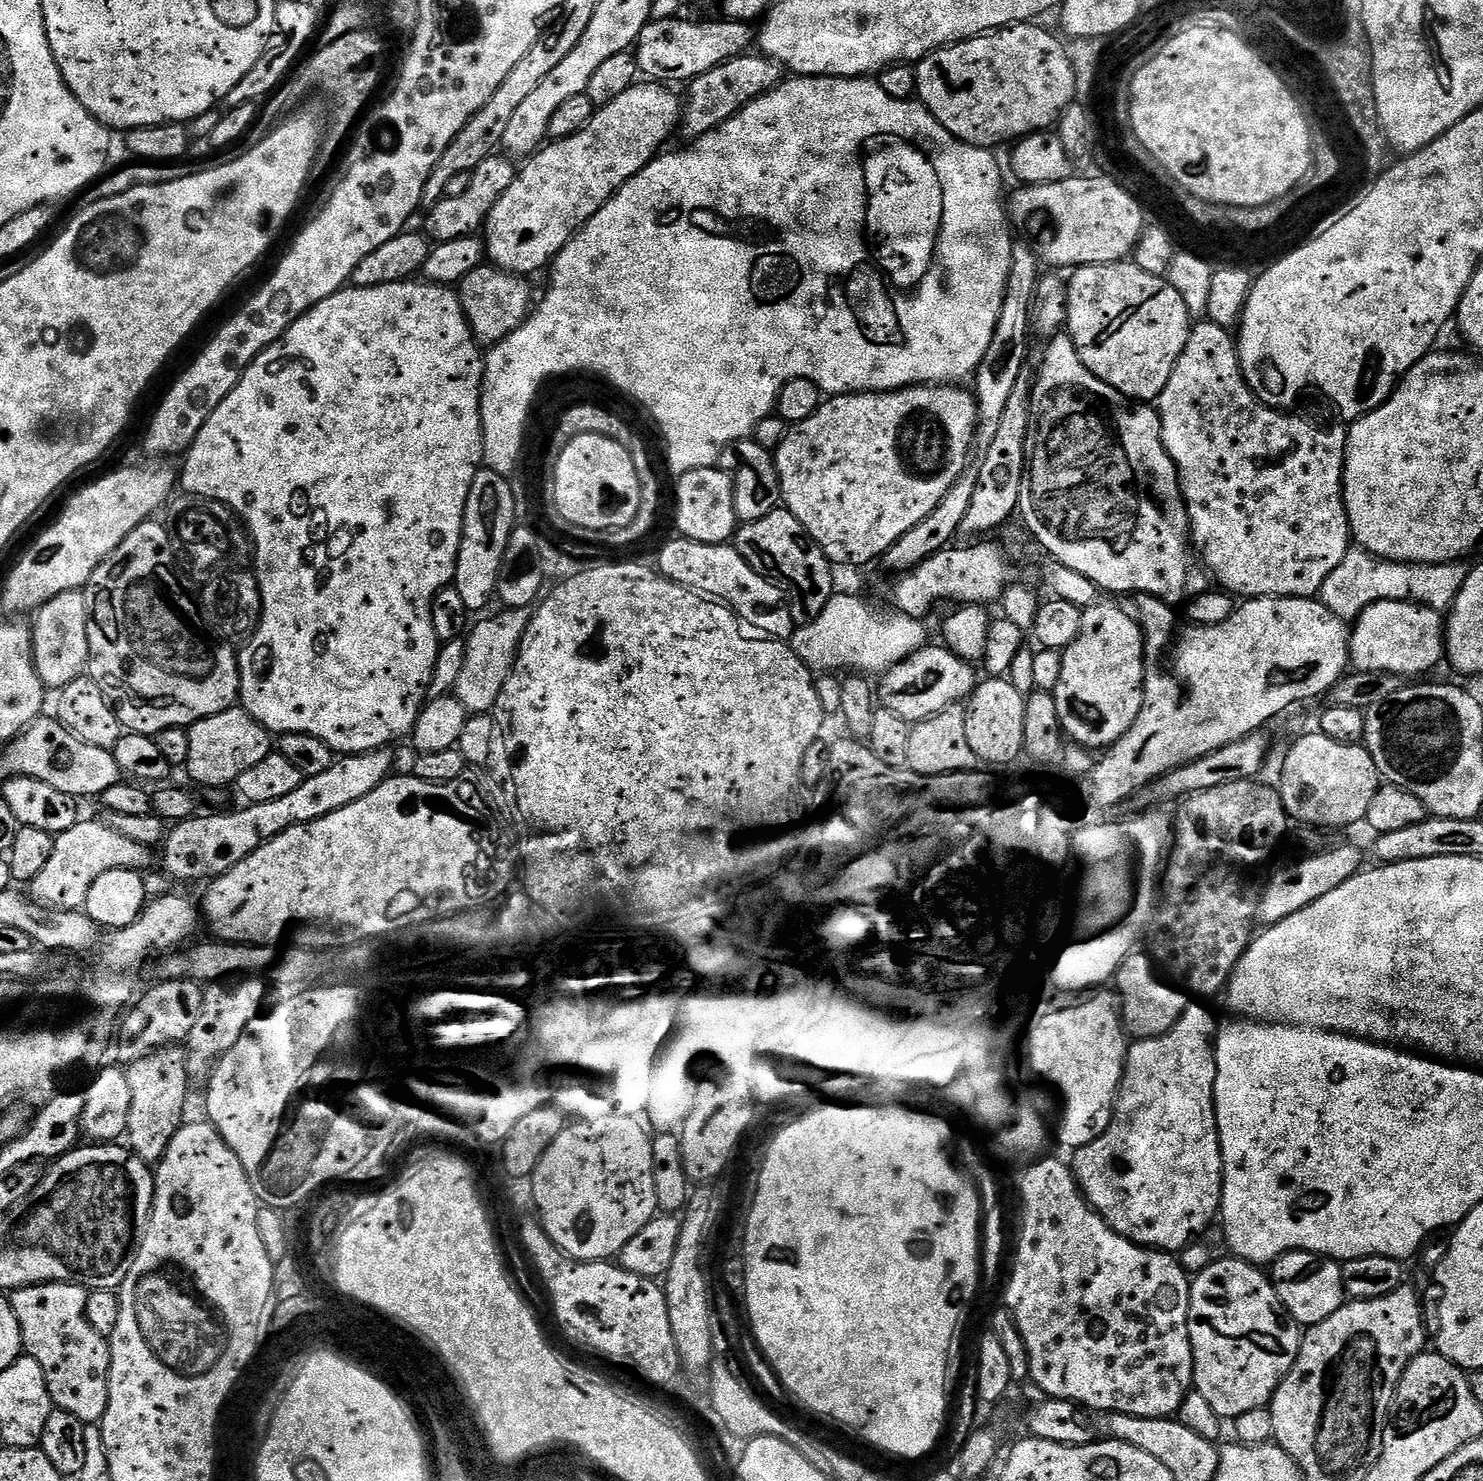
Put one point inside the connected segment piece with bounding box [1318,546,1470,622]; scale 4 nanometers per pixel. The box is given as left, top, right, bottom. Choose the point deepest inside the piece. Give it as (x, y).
(1361, 579)

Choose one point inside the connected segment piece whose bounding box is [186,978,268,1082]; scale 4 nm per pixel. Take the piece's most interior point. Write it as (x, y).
(227, 1007)

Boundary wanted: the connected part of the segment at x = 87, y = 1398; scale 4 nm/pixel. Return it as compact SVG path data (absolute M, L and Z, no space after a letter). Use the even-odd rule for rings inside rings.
M52 1280L49 1284L31 1284L15 1289L10 1299L18 1318L18 1326L22 1330L24 1352L34 1358L38 1366L42 1366L42 1374L46 1374L46 1386L50 1390L53 1405L59 1411L74 1414L74 1418L78 1418L86 1426L96 1426L106 1414L106 1406L110 1406L112 1346L109 1337L98 1334L98 1330L90 1326L90 1318L86 1318L88 1293L89 1289L81 1284Z

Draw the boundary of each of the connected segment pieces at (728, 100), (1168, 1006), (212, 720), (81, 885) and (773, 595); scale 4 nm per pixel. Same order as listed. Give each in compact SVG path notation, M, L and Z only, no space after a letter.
M763 54L752 55L735 56L725 64L719 64L714 70L694 78L687 85L688 100L686 96L686 107L682 112L682 132L685 132L688 138L704 136L714 131L734 113L742 111L751 100L758 99L763 92L769 92L781 83L781 65Z
M1133 955L1120 969L1118 975L1120 992L1124 995L1124 1004L1122 1003L1124 1027L1136 1040L1153 1040L1156 1036L1167 1035L1182 1018L1184 1009L1190 1003L1189 997L1161 971L1157 961L1145 956Z
M243 707L227 708L222 714L200 720L188 728L190 758L186 771L208 790L224 790L235 785L242 773L262 762L274 750L274 740L267 728L262 727Z
M81 819L70 830L56 836L54 854L50 854L50 862L30 882L31 899L43 908L57 908L59 912L75 912L83 909L86 898L90 894L90 886L94 886L94 878L106 874L106 870L130 870L140 872L152 864L153 849L142 842L134 842L126 838L126 834L118 834L103 819Z
M683 538L675 539L660 552L660 575L683 588L691 588L694 592L728 605L745 625L753 624L757 633L785 642L791 641L794 621L784 589L779 584L773 584L771 580L755 572L731 543L703 544Z

